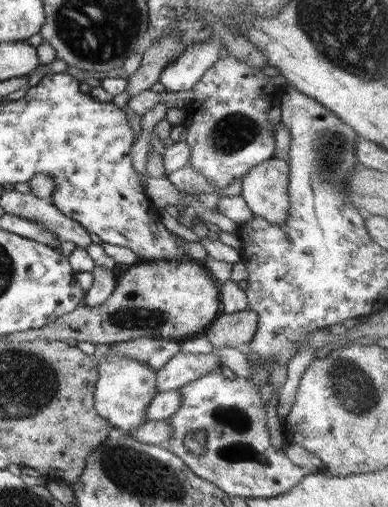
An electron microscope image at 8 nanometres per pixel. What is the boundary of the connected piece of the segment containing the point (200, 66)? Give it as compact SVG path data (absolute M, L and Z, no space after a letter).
M219 38L209 39L200 46L190 47L162 70L159 82L167 91L188 91L224 54L225 50Z

